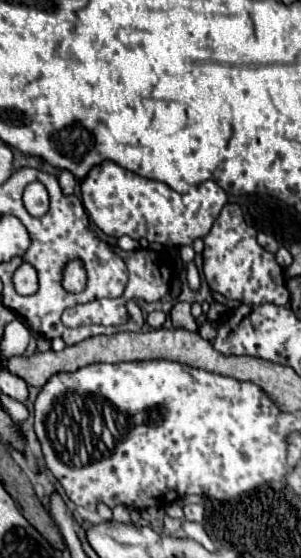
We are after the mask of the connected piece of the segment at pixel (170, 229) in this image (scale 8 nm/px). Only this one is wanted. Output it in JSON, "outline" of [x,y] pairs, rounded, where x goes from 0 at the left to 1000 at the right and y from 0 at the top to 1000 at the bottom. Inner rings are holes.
{"outline":[[[349,287],[296,305],[269,323],[269,355],[296,391],[375,427],[435,423],[442,430],[482,427],[542,441],[641,437],[648,427],[674,427],[754,366],[754,348],[714,326],[688,323],[628,344],[581,344],[542,326],[475,319],[395,294]]]}

